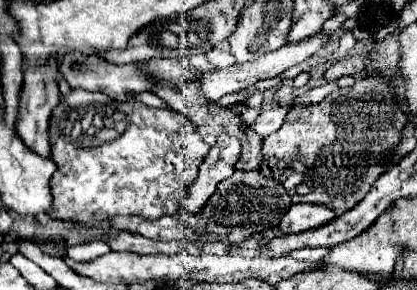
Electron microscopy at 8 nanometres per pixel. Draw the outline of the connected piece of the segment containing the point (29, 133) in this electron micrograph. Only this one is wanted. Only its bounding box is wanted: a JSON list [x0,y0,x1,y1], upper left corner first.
[17,61,61,157]

